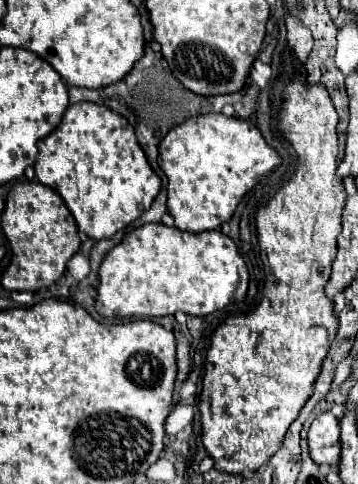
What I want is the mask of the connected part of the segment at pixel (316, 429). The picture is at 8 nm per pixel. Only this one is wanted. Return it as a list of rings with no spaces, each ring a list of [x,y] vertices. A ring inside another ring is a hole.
[[[331,411],[321,413],[309,429],[309,449],[315,463],[327,463],[331,467],[337,467],[339,463],[339,451],[341,451],[341,439],[339,439],[339,421],[333,417]]]

